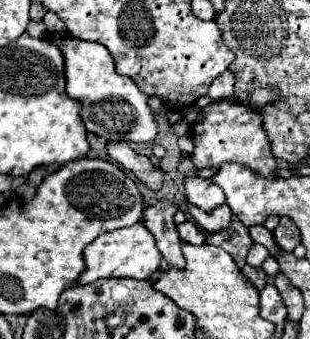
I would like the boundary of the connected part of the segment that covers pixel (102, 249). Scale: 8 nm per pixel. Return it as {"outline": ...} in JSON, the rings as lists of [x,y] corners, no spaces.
{"outline":[[[138,222],[130,228],[106,232],[84,248],[86,270],[78,278],[78,284],[90,284],[90,282],[96,282],[100,278],[144,280],[144,278],[150,278],[160,268],[160,260],[162,260],[162,256],[154,244],[154,236],[150,234],[150,230],[142,222]]]}

